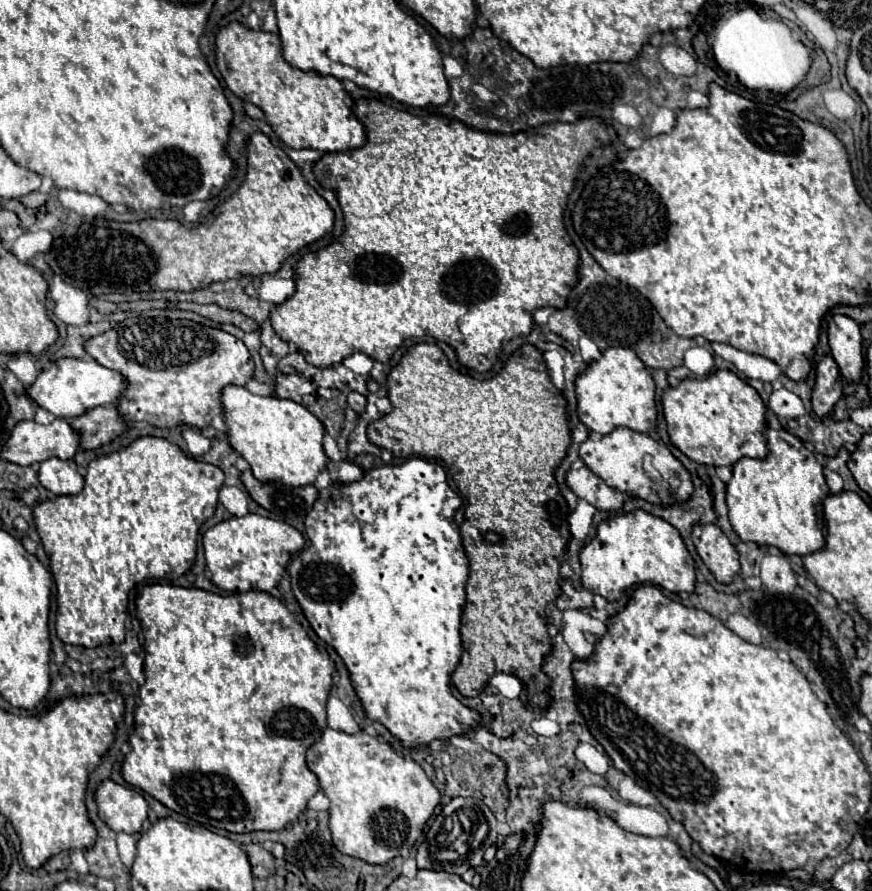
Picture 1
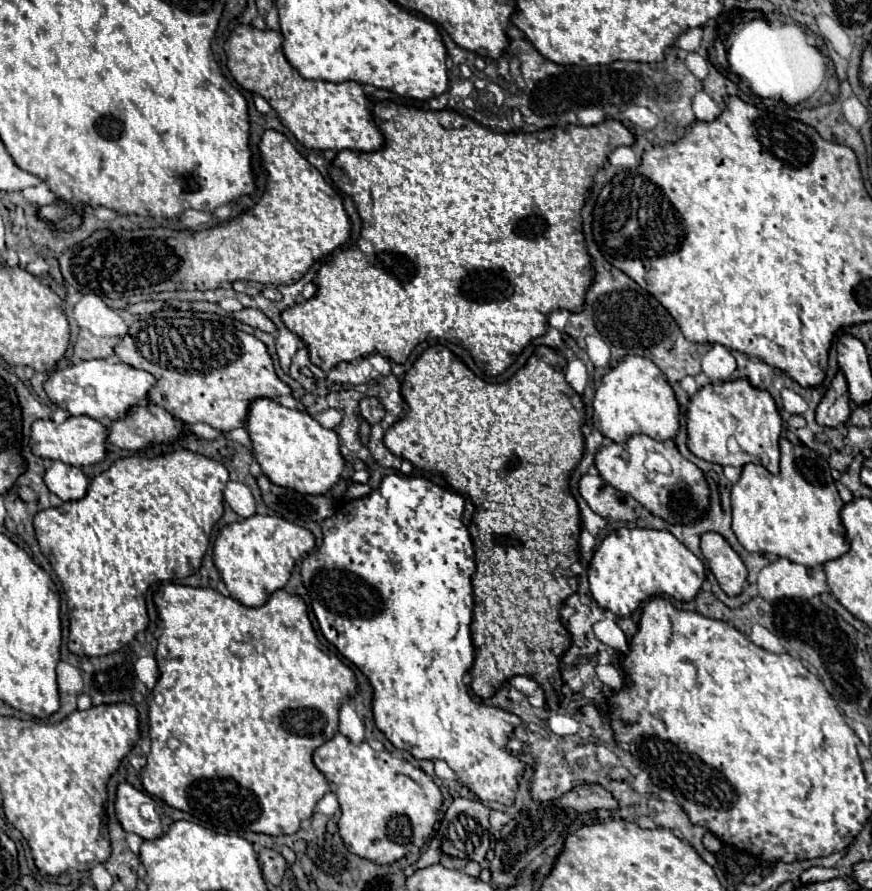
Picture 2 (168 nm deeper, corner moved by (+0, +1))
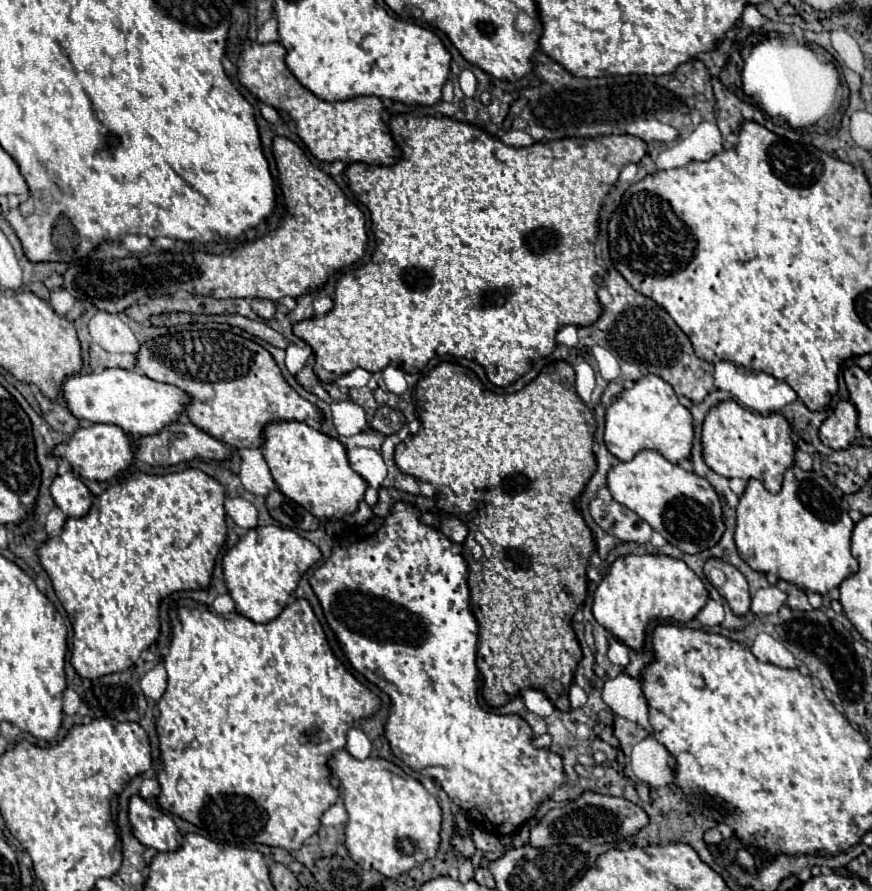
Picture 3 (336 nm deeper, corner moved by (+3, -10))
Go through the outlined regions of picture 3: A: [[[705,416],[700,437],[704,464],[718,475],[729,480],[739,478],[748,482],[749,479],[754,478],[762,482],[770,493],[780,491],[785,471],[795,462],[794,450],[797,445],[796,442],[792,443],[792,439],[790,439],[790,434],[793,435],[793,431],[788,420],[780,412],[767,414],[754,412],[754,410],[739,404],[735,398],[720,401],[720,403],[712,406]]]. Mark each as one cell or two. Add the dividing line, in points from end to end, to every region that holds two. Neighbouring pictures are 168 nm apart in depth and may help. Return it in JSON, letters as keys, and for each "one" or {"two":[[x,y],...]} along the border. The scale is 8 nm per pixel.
{"A":"one"}

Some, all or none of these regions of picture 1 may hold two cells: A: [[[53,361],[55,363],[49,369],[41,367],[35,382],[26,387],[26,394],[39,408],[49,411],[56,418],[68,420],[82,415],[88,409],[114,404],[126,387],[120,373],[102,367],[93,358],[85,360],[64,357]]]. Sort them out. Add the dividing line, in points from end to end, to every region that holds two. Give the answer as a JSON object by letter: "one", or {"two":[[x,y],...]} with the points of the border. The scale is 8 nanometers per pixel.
{"A":"one"}

